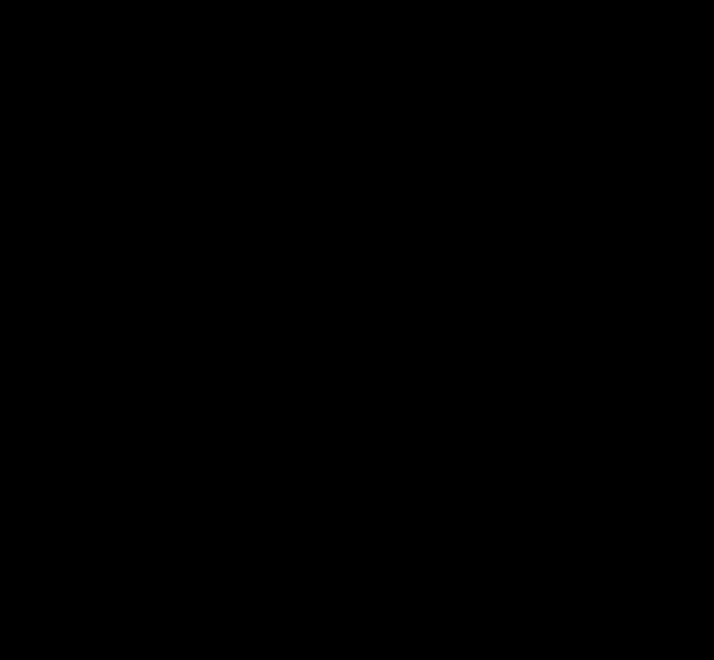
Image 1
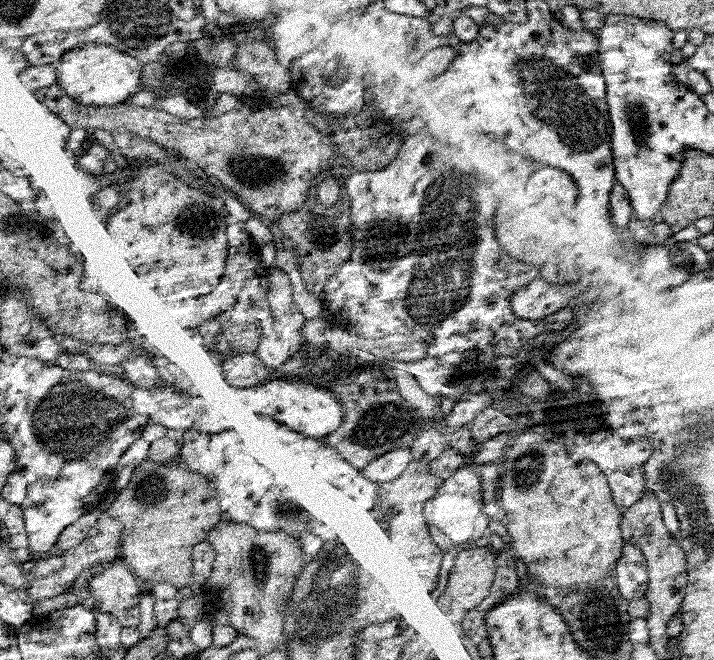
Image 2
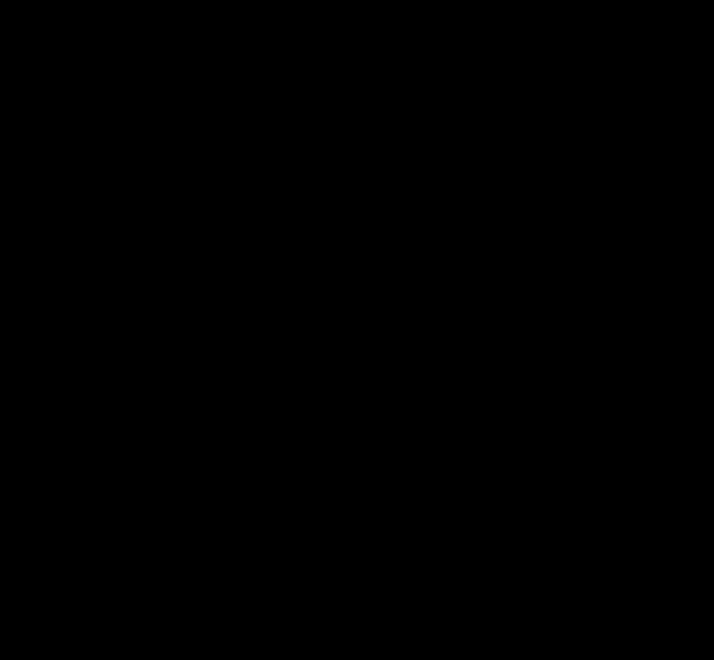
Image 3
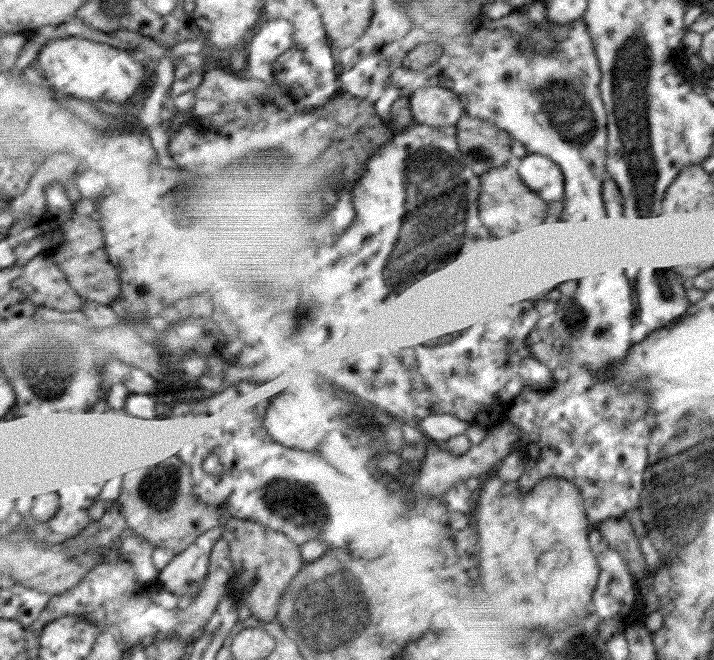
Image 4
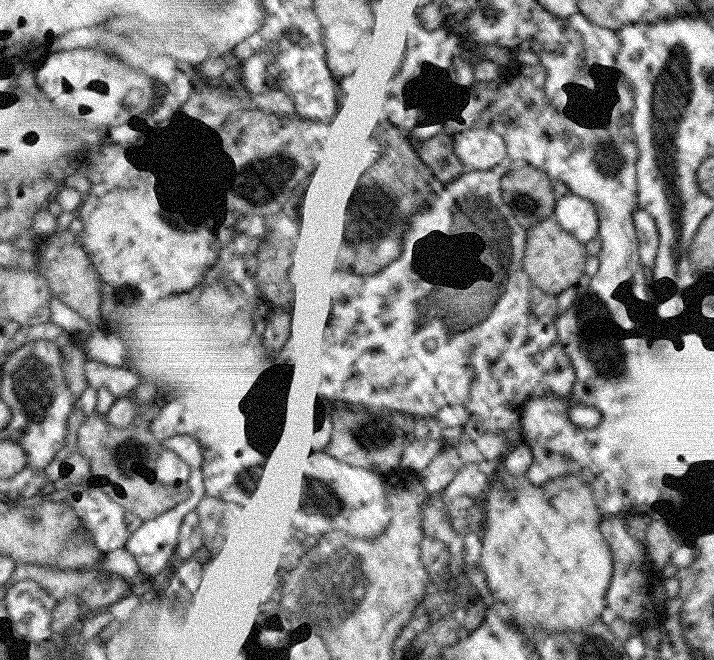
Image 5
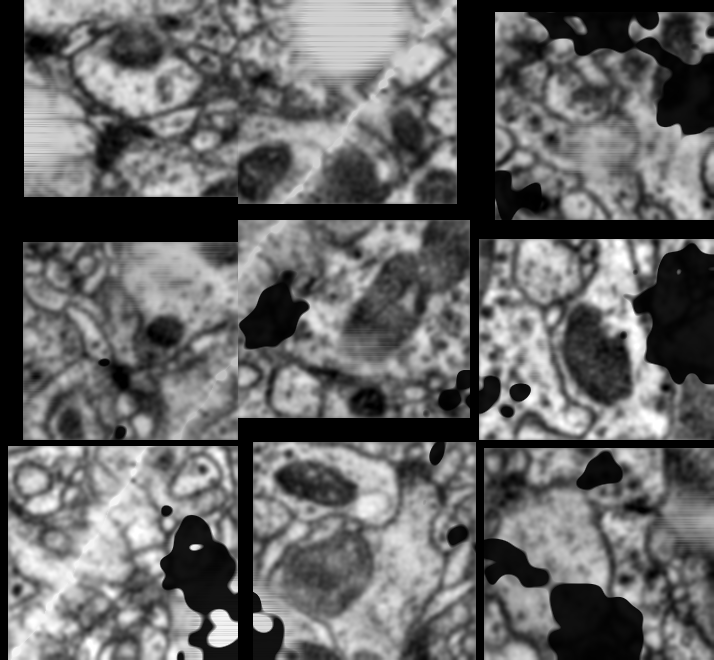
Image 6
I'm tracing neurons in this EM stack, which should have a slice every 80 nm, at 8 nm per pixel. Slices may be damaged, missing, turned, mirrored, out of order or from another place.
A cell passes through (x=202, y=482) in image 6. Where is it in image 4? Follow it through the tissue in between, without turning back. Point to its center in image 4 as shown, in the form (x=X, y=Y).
(x=293, y=490)

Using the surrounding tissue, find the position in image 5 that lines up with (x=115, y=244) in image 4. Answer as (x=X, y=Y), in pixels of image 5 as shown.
(x=94, y=250)

